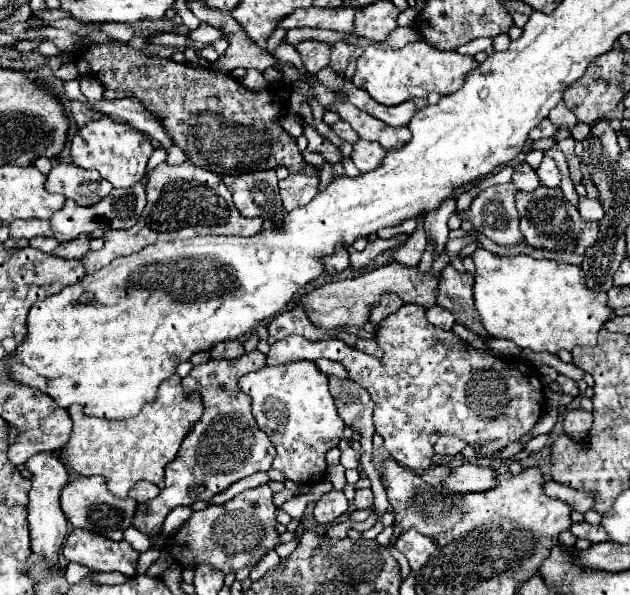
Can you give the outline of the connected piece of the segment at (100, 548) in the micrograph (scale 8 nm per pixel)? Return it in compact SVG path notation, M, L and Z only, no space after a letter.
M73 529L67 535L67 541L63 545L63 557L65 557L65 561L75 561L79 565L85 565L87 569L119 571L123 575L133 577L137 571L139 551L135 551L127 541L111 541L111 539L105 539L97 533L91 533L89 529Z

